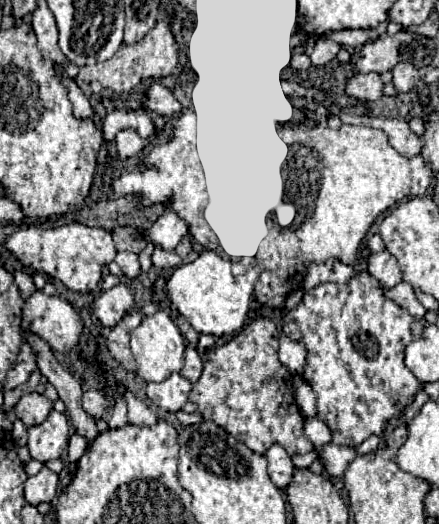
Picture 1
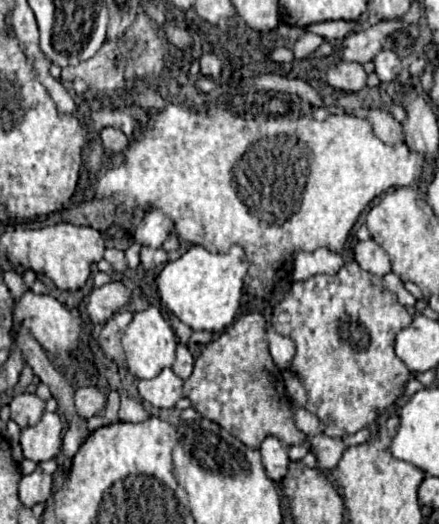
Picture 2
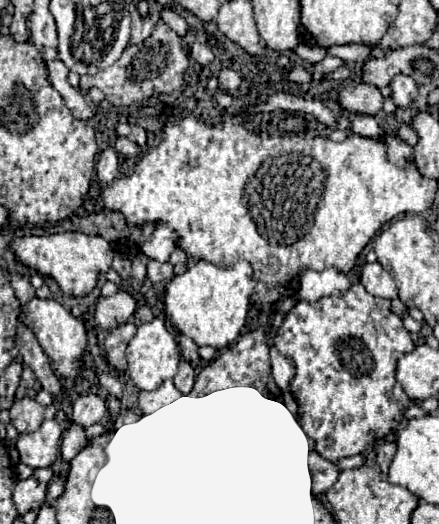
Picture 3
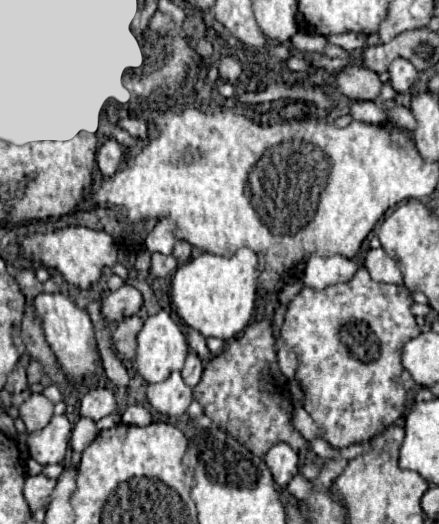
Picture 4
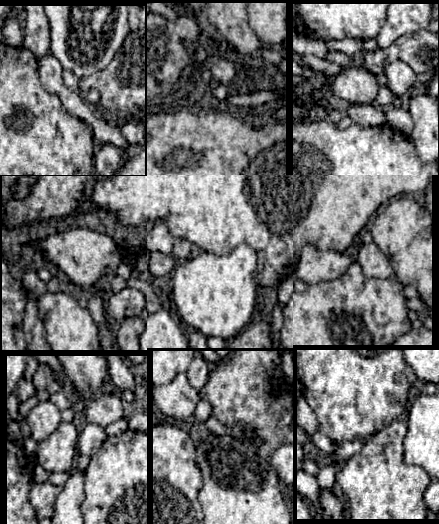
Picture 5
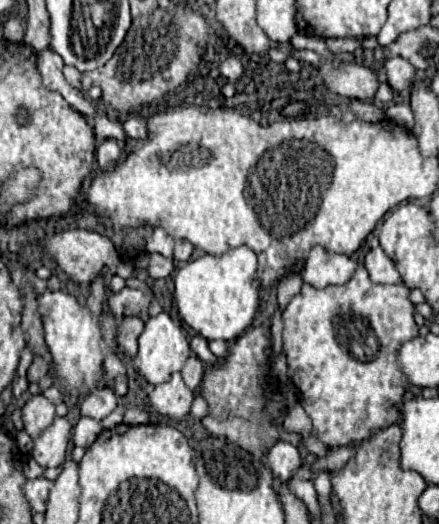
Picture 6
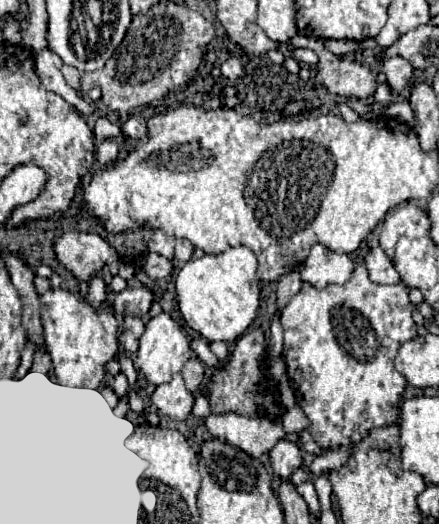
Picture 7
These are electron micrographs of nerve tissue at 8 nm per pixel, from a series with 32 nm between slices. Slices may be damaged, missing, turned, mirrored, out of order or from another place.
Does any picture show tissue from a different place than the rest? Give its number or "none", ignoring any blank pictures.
none

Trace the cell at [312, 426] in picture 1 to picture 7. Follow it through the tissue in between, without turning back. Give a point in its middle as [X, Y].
[295, 421]

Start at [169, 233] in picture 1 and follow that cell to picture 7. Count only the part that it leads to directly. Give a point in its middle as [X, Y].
[160, 243]

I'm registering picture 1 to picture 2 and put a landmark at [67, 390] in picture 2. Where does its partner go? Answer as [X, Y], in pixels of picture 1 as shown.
[75, 391]

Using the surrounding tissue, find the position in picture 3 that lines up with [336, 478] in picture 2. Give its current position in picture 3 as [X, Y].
[330, 500]

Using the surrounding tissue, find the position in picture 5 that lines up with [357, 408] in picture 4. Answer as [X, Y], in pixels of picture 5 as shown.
[361, 403]

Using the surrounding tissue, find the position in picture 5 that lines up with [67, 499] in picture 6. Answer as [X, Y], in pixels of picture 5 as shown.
[74, 505]

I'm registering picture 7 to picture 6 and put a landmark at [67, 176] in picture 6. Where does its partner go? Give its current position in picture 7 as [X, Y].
[67, 176]

